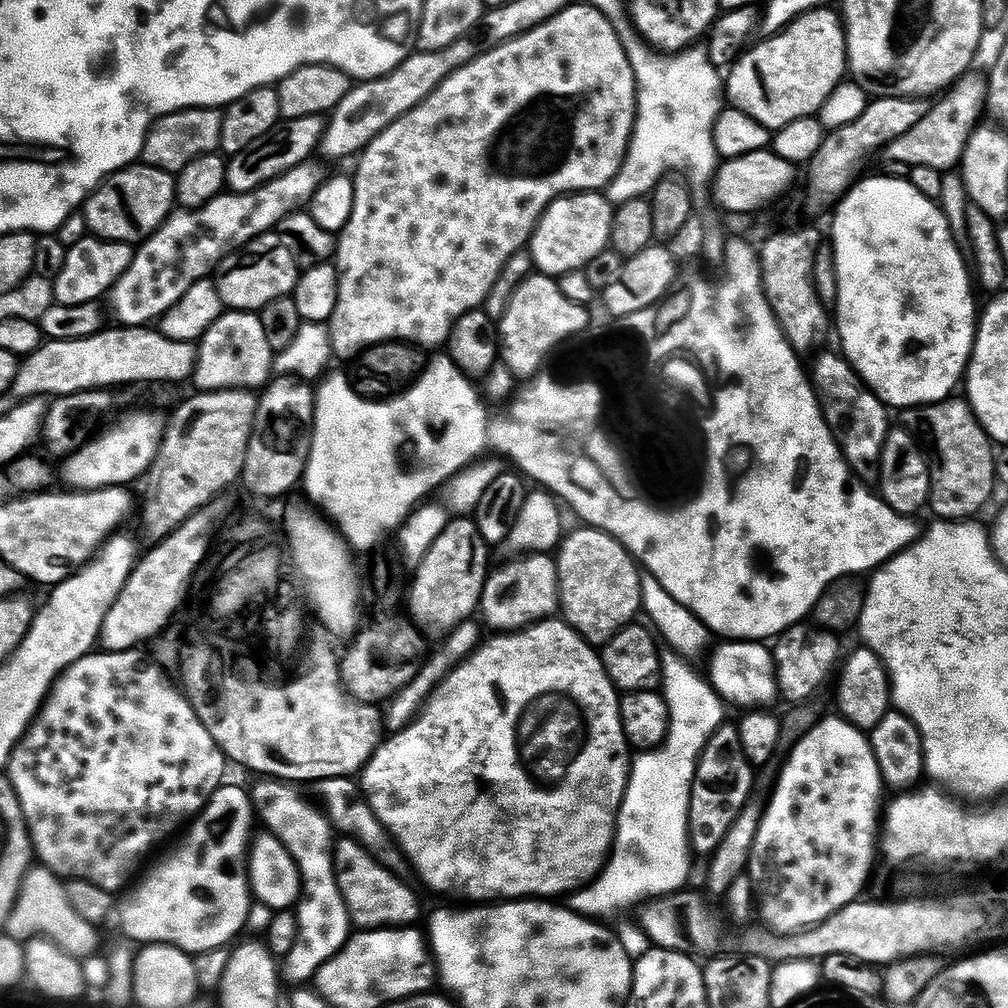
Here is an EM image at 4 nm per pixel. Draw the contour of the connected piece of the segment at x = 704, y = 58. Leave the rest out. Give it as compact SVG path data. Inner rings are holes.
M639 42L640 44L631 45L628 48L628 57L632 63L632 69L636 75L636 129L632 131L632 144L628 148L626 158L620 167L620 173L616 175L611 182L609 182L606 195L609 204L619 206L630 202L639 196L647 197L656 191L657 186L660 184L660 179L669 174L675 173L677 170L684 170L680 168L689 168L692 172L697 172L700 176L705 178L711 177L718 167L718 157L716 155L716 147L714 146L714 126L716 120L720 117L722 111L722 103L720 104L720 96L722 100L722 72L721 69L714 67L710 62L707 51L703 47L693 46L686 52L677 54L659 54L653 49L649 48L647 43Z

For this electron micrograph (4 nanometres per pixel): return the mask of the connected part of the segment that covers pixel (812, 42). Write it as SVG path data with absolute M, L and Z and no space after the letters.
M815 8L797 16L776 36L761 39L757 48L749 47L726 76L726 96L732 99L731 107L750 114L770 130L790 126L790 122L803 116L816 116L849 71L844 21L839 11L830 9Z

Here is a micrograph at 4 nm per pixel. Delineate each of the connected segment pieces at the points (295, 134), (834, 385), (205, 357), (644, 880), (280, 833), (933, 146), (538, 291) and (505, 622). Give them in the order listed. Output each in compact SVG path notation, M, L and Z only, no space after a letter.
M307 116L277 124L274 130L270 130L270 134L258 138L254 146L230 157L228 188L233 192L252 192L263 184L269 184L274 178L294 170L299 164L309 163L317 155L320 140L324 137L325 123L324 116Z
M839 351L836 352L822 353L816 365L810 368L810 379L820 401L820 408L824 412L824 419L836 433L836 440L849 464L875 465L884 453L884 443L890 431L889 409L856 373L852 363Z
M225 311L214 326L198 341L194 384L200 392L221 392L224 388L260 390L273 379L274 350L266 342L259 315L251 312Z
M664 650L660 653L660 676L662 681L664 680L664 688L662 687L662 695L665 701L668 703L668 709L670 710L670 718L672 719L668 723L668 737L664 739L664 743L657 744L656 747L641 751L639 755L633 759L632 773L628 776L628 789L624 795L624 801L620 807L620 816L616 820L616 838L612 841L611 853L600 873L595 880L591 881L587 886L576 890L571 893L570 907L573 912L578 912L582 916L589 918L604 918L607 912L616 912L619 908L628 908L633 906L639 906L647 901L655 900L658 896L671 896L679 893L680 888L688 880L688 871L692 868L692 860L694 861L694 853L688 843L688 811L690 810L690 794L692 793L692 783L696 777L696 767L700 764L700 755L704 752L704 747L710 742L711 738L720 728L723 728L726 723L726 717L724 717L724 708L726 709L725 701L720 699L719 692L712 687L711 683L707 679L704 680L687 664L685 657L681 653L675 650Z
M260 778L256 785L251 785L250 795L254 805L255 815L264 823L263 827L272 835L279 838L288 847L288 852L294 858L294 862L300 871L300 882L302 885L302 899L298 904L298 915L300 917L300 938L297 940L294 950L286 957L288 964L288 976L292 980L311 981L316 972L334 954L338 954L348 943L354 932L352 916L344 901L344 895L340 889L340 877L336 871L334 859L334 827L331 819L324 816L299 792L295 783L279 778Z
M965 74L944 95L937 105L928 111L928 116L918 122L906 134L894 138L886 149L886 155L892 160L907 166L934 166L941 170L952 170L963 161L964 151L972 133L981 123L980 115L988 104L987 75L972 76Z
M543 274L527 276L522 286L514 290L514 298L510 298L506 314L498 321L503 362L517 377L535 376L561 344L579 337L587 329L584 327L588 324L588 311L585 305L570 302L553 277Z
M546 552L516 554L504 568L491 573L480 599L480 608L492 630L516 630L521 626L547 620L557 615L560 608L560 575L556 561Z

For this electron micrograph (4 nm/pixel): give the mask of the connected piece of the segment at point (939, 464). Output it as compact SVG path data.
M949 398L947 400L940 400L936 404L929 404L927 406L921 407L919 409L918 415L920 415L920 420L924 423L924 432L926 435L932 439L932 448L931 451L934 453L934 467L932 470L932 499L930 501L931 511L936 511L935 514L939 519L942 520L958 520L961 522L967 521L969 518L975 517L972 516L975 512L980 512L988 504L988 499L992 496L992 491L997 491L998 481L996 478L996 458L998 455L997 449L994 447L993 440L988 436L988 432L980 424L980 419L974 414L972 405L968 403L967 399L960 398Z

